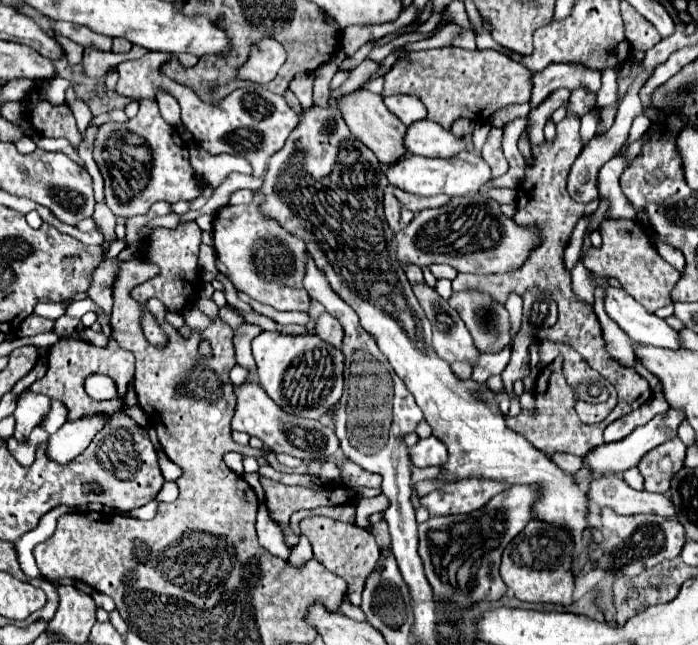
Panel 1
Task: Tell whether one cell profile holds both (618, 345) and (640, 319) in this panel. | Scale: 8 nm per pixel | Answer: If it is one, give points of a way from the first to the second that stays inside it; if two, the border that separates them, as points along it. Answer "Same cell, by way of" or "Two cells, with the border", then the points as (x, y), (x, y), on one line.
Two cells, with the border (594, 288), (604, 289), (604, 309), (606, 309), (606, 313), (633, 342)

